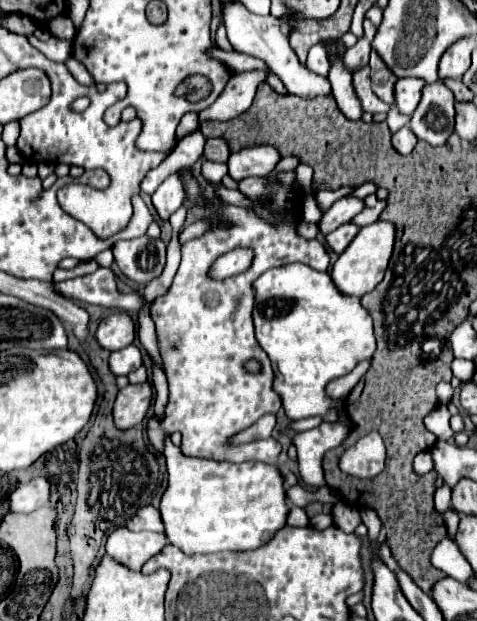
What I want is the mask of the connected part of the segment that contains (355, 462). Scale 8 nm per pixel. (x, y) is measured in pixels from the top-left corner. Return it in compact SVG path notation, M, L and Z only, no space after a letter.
M368 433L340 457L340 471L358 479L372 479L384 471L386 449L378 433Z

